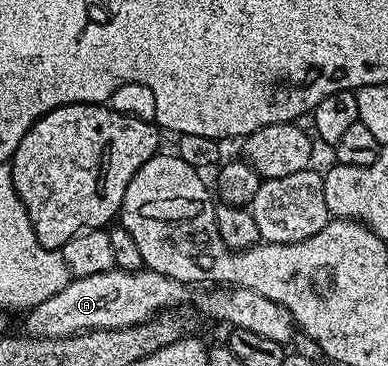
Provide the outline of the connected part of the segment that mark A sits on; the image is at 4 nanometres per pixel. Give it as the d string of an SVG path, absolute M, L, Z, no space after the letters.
M114 270L103 274L91 274L70 279L59 294L34 304L24 313L26 337L35 339L59 339L68 336L79 335L82 332L97 330L119 330L125 327L135 327L136 324L147 323L158 313L168 313L176 309L176 304L185 300L186 285L179 283L175 278L167 278L158 272L142 270L139 272L123 272Z

